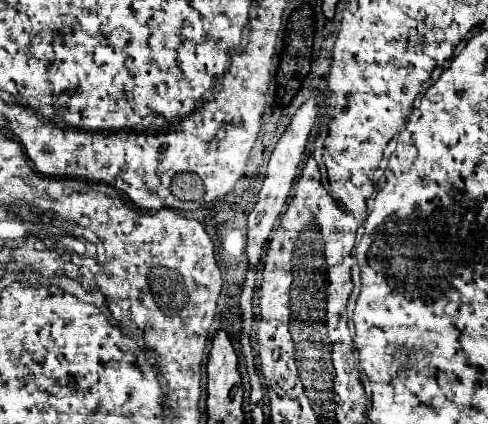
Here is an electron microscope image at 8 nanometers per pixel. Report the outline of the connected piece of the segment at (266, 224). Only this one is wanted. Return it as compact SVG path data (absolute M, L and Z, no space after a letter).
M312 96L308 102L304 102L292 122L290 122L290 128L286 128L286 132L282 134L282 138L278 140L274 152L272 152L272 158L268 162L268 174L264 178L264 184L262 184L262 190L260 190L260 198L254 206L254 210L250 212L248 216L248 246L246 246L246 252L248 252L248 260L250 260L250 270L258 270L260 266L260 258L262 258L262 252L264 252L264 244L268 242L270 238L270 232L290 196L290 190L292 190L292 182L298 174L298 164L302 162L304 158L304 152L306 152L306 142L310 138L310 132L314 128L314 122L318 118L318 104L316 104L316 96Z

